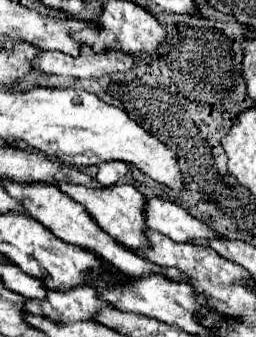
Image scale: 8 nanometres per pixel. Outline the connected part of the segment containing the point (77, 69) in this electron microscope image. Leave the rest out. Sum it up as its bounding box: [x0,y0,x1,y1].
[32,47,132,79]

